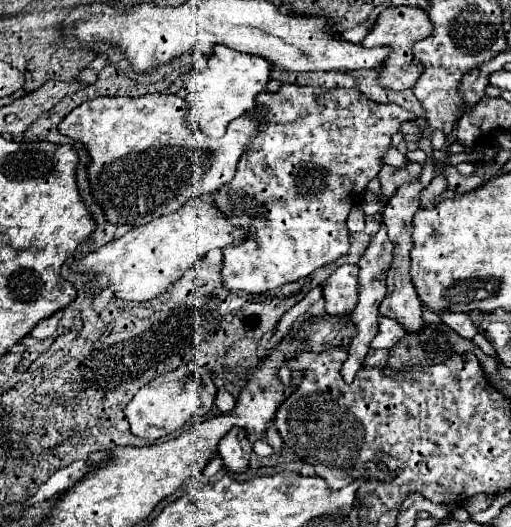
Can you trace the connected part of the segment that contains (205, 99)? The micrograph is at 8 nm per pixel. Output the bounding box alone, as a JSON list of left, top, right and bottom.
[185,45,271,137]

